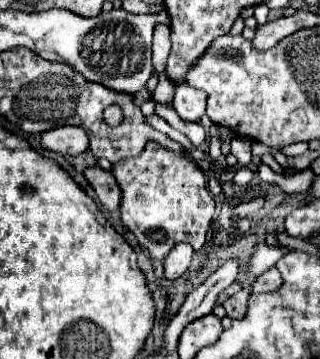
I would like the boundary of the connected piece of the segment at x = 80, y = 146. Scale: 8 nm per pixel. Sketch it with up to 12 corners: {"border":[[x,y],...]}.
{"border":[[77,126],[41,134],[41,146],[61,156],[89,150],[89,136]]}

